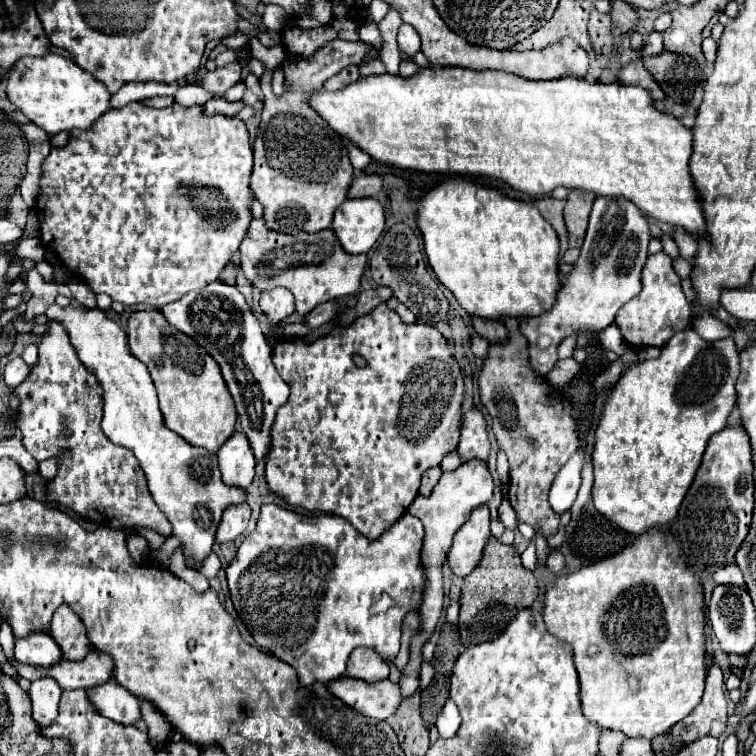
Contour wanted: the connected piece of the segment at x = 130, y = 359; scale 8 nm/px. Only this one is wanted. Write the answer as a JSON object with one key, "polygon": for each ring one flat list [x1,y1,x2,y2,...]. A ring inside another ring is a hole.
{"polygon":[[51,303,45,309,45,315,47,319,65,327,65,333,69,335,81,363,99,377,105,389,105,413,101,423,105,435,113,443,135,453,141,469,147,475,147,481,151,481,153,499,171,521,173,535,183,543,181,549,187,557,187,565,193,567,195,563,201,563,211,553,223,509,243,503,245,491,227,487,221,481,215,453,189,445,183,437,165,427,151,375,147,367,131,355,127,335,115,321,107,319,99,309,75,305,59,307,57,303]]}

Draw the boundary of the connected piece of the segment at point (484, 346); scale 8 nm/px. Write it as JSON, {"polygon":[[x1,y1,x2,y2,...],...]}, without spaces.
{"polygon":[[471,333,469,339,471,339,471,351,475,355,479,355,481,359,485,359,487,357,487,349,489,349,489,341,485,337,479,337,477,333]]}

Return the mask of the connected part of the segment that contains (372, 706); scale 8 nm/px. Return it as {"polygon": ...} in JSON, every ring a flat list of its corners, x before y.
{"polygon":[[343,675,341,679,329,685,329,691,337,695,347,707,357,709,361,715,387,719,391,717,401,705,401,691,397,683,389,679,367,683,361,679,351,679]]}

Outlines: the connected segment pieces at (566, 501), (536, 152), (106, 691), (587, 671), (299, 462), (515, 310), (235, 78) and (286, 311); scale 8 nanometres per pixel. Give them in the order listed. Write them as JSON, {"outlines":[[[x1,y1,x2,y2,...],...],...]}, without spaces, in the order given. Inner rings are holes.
{"outlines":[[[579,449,565,467,557,473,551,491,549,491,549,505,557,515,563,515,571,509,577,499,577,491,581,485,581,469,585,463,585,449]],[[427,67,415,73,409,79,399,75,379,75,379,77,363,77,357,83,351,83,343,91,317,91,311,93,311,107,329,123,331,129,349,137,357,147,369,153,373,159,381,163,391,163,401,169,415,169,425,173,443,173,443,175,463,175,463,177,493,177,509,183,515,191,541,197,549,195,555,187,563,185,567,189,581,189,595,195,619,195,635,203,643,213,665,221,669,225,679,225,689,229,691,233,699,233,705,227,703,209,699,195,693,187,693,179,689,175,689,157,691,157,691,129,683,127,679,119,665,115,653,107,653,99,645,89,621,83,589,83,583,77,561,77,557,81,527,81,503,71,471,71,463,67]],[[115,679,103,683,103,687,93,687,93,691,85,693,103,717,109,717,123,725,133,725,137,719,141,719,141,701,131,695,125,687,121,687]],[[651,527,649,531,641,533,631,545,627,545,621,553,595,561,591,565,585,565,577,571,557,575,545,587,543,619,551,635,559,637,561,641,567,641,573,647,575,667,579,673,579,697,581,697,583,715,591,723,597,723,601,729,619,731,619,733,625,733,627,737,653,739,653,737,669,733,669,729,675,723,679,723,699,705,703,697,703,689,705,689,705,675,707,675,707,669,705,669,705,655,707,655,705,593,703,593,701,579,687,569,681,543,669,533,669,527],[633,583,649,583,649,587,657,591,661,599,661,607,659,607,657,595,641,595,637,599,641,601,641,611,639,607,637,611,631,607,631,611,609,613,609,607,613,607,613,603,617,603,617,599,621,599,621,595,625,595,625,591,633,587]],[[383,303,383,305,377,305,371,313,355,319,355,323,351,327,337,331,337,335,317,339,315,343,309,343,309,345,299,339,289,339,289,341,277,343,273,349,273,363,279,371,279,375,283,377,283,381,291,387,291,395,289,395,289,401,283,407,279,407,273,429,271,429,273,443,271,443,271,453,269,453,269,459,265,465,269,489,273,493,277,493,279,497,283,497,285,501,289,501,291,505,303,507,305,511,333,513,333,515,345,517,349,523,353,523,353,527,361,535,367,535,367,539,381,537,385,533,385,529,389,529,393,523,397,523,397,519,409,509,409,505,417,497,421,475,429,467,441,465,443,457,453,453,453,449,459,443,459,429,461,429,461,417,463,417,461,403,463,403,463,395,465,395,463,393,463,375,461,375,461,369,459,369,455,357,451,355,451,351,447,347,447,339,429,323,413,323,413,325,401,323,399,315]],[[447,179,419,199,417,227,423,235,431,269,467,313,493,319,503,315,539,315,553,307,561,287,557,271,559,239,535,205,501,195,497,189,483,191,483,187,475,187,475,183,465,179]],[[235,61,221,69,217,67,215,71,207,71,207,75,201,79,201,87,215,97,223,97,223,93,235,83,239,83,239,79,241,79,241,63]],[[277,287,271,291,265,291,261,295,261,311,267,317,269,325,279,325,281,321,285,321,289,315,295,313,295,303,293,303,293,295,289,295,287,289]]]}

